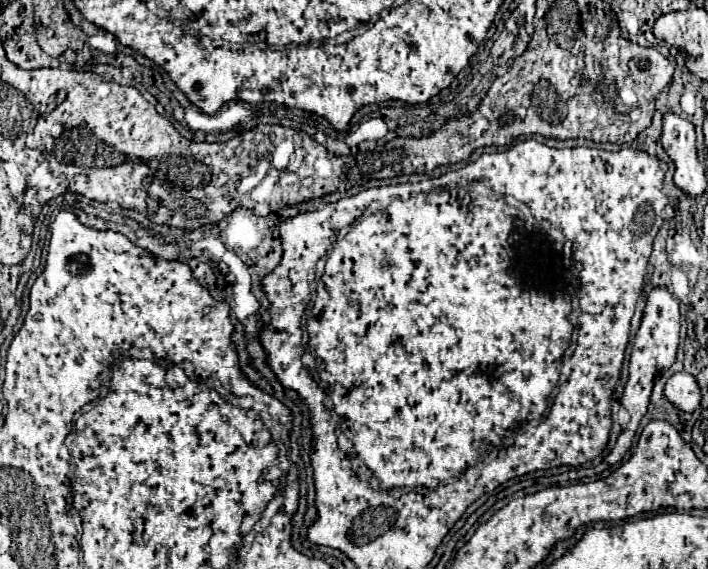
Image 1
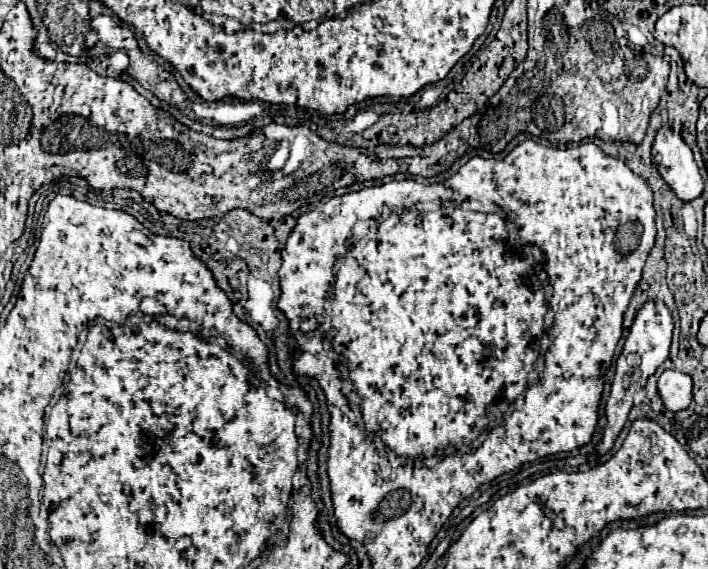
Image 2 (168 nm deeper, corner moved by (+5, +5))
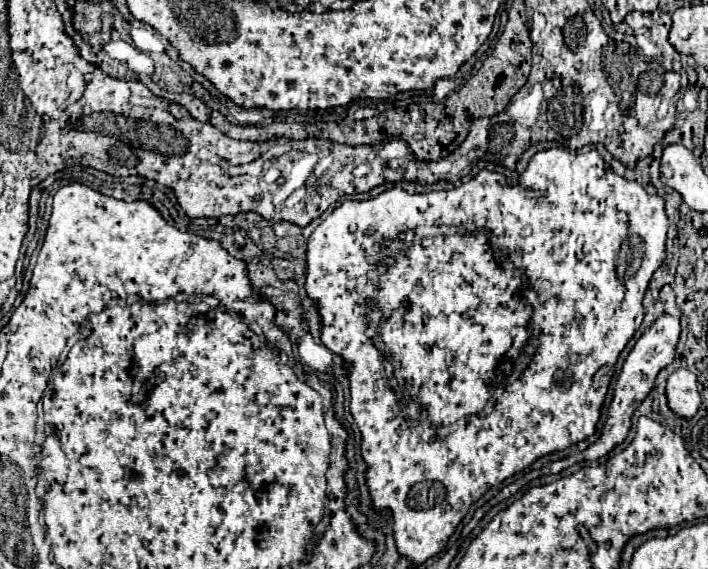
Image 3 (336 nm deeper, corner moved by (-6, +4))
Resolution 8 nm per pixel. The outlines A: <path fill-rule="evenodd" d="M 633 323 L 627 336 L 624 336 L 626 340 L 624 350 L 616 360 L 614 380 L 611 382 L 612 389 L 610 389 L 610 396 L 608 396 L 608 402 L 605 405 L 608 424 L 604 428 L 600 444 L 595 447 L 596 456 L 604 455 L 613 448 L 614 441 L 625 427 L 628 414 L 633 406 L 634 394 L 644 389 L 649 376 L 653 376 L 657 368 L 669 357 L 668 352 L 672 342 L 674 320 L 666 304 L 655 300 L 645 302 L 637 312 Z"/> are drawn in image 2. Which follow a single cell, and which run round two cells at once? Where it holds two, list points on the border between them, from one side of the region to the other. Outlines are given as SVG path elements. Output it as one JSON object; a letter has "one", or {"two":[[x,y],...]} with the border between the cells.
{"A":"one"}

